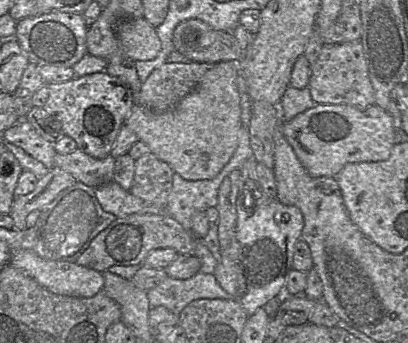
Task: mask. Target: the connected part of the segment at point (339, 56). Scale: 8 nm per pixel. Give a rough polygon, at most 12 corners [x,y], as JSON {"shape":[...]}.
{"shape":[[360,41],[324,45],[316,104],[376,105]]}

